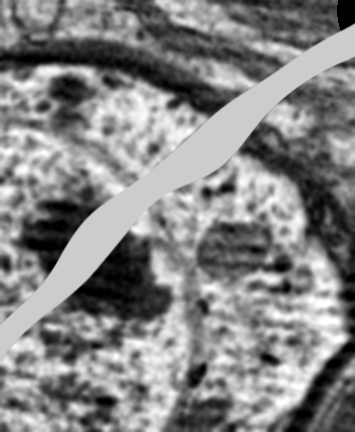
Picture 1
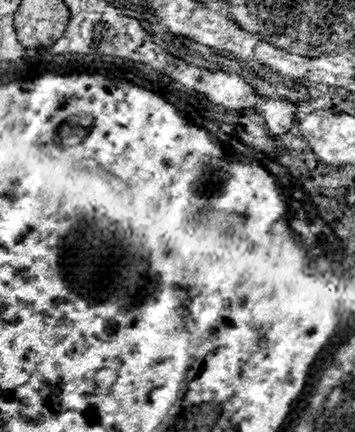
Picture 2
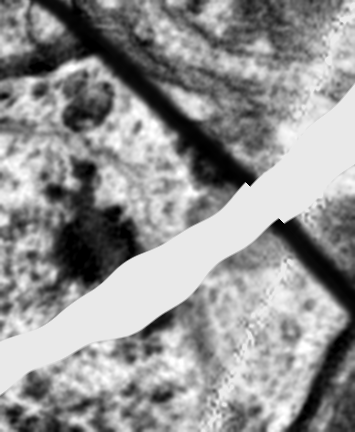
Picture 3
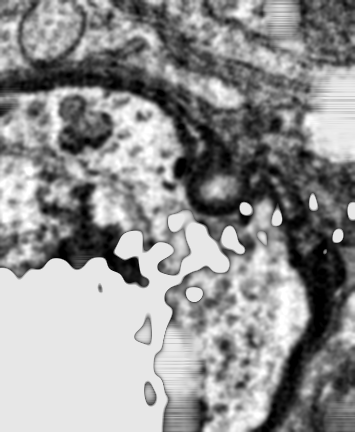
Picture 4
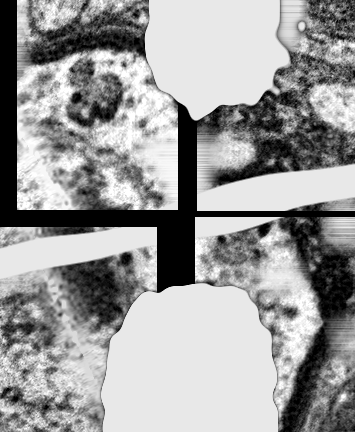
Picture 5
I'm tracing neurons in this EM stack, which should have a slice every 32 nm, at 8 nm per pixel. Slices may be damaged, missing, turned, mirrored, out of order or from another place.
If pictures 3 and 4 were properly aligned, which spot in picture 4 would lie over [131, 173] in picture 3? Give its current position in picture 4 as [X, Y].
[130, 190]

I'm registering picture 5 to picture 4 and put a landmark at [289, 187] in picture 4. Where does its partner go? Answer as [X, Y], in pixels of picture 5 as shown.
[301, 157]

